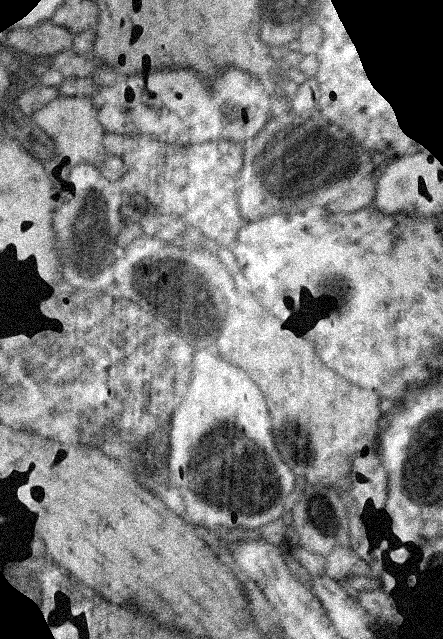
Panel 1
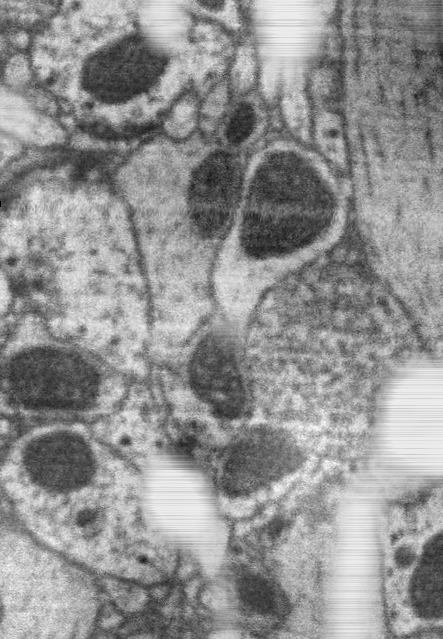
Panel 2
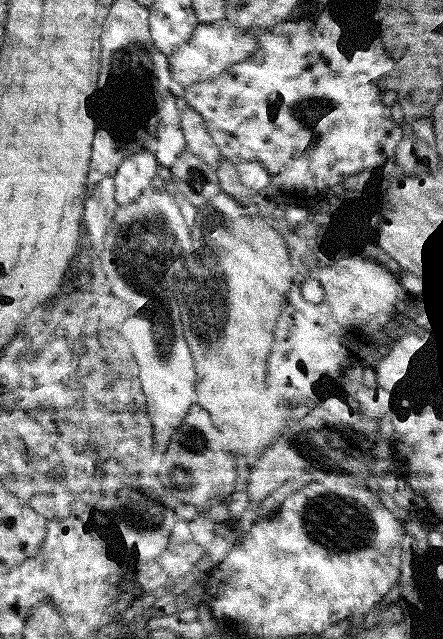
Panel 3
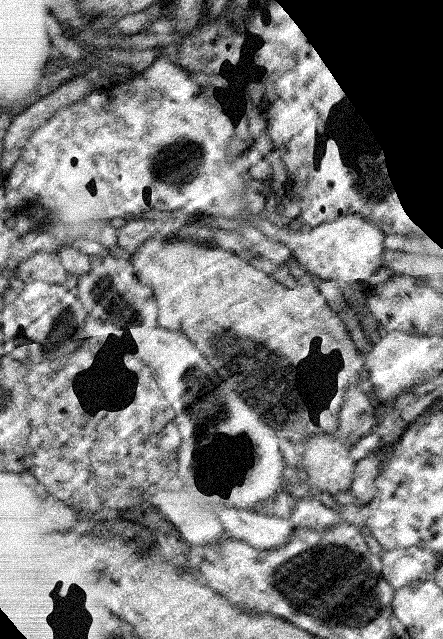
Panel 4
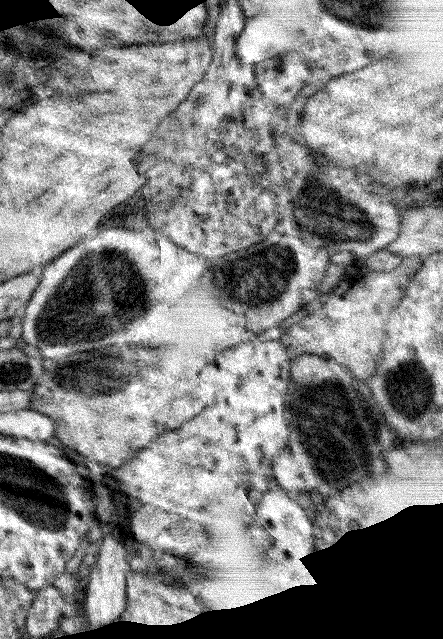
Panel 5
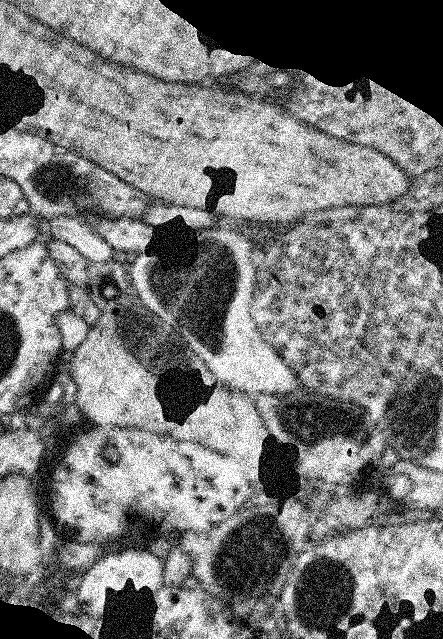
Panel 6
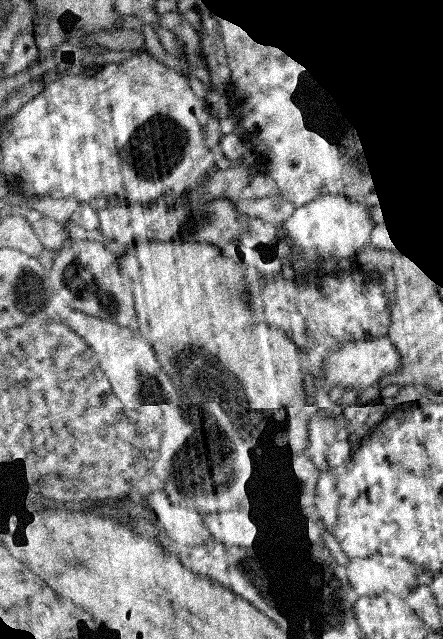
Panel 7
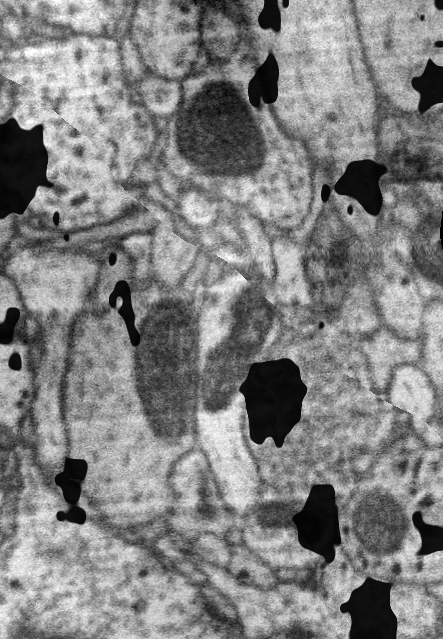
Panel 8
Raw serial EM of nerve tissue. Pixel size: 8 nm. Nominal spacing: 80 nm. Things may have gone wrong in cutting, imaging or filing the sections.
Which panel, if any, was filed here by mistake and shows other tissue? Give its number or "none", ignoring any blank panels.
none

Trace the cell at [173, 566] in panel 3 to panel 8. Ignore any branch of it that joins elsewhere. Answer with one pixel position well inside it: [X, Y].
[248, 568]

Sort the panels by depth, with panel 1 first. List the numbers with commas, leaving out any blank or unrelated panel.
1, 5, 2, 6, 3, 7, 4, 8

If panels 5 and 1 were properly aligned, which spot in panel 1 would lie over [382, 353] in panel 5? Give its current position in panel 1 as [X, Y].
[210, 154]

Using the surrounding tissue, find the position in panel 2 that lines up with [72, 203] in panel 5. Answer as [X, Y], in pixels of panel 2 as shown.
[387, 210]

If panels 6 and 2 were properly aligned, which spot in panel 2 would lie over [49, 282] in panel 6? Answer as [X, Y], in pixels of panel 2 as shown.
[210, 77]

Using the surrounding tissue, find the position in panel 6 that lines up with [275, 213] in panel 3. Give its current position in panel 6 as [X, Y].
[65, 377]

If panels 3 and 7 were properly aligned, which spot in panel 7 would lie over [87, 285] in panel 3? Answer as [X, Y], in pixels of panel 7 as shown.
[135, 488]

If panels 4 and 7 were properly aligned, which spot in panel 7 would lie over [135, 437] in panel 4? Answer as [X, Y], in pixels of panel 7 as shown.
[114, 425]

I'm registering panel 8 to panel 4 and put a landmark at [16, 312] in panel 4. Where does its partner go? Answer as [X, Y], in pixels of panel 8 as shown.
[295, 561]

